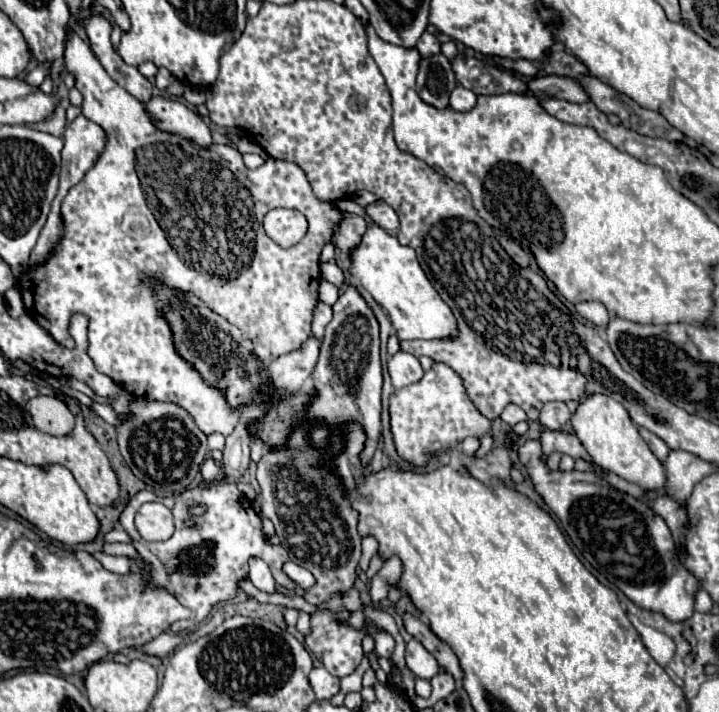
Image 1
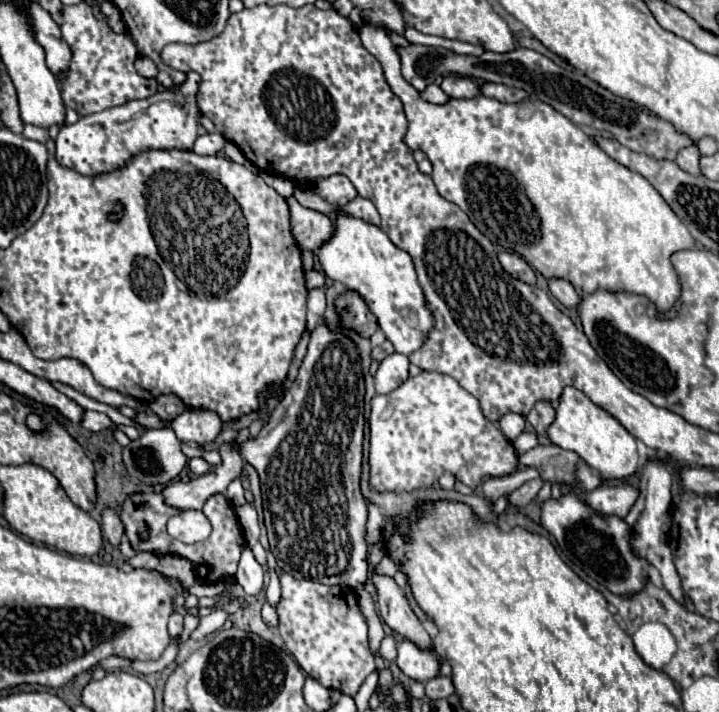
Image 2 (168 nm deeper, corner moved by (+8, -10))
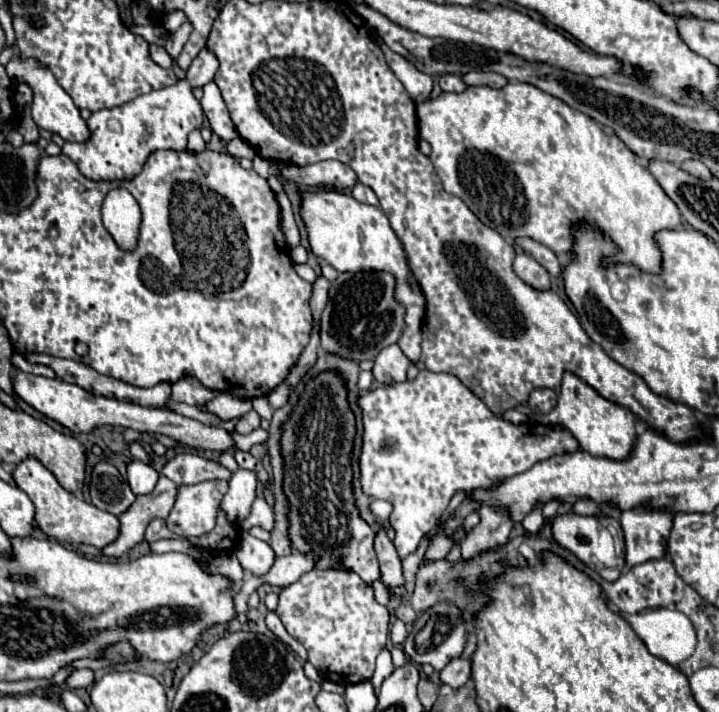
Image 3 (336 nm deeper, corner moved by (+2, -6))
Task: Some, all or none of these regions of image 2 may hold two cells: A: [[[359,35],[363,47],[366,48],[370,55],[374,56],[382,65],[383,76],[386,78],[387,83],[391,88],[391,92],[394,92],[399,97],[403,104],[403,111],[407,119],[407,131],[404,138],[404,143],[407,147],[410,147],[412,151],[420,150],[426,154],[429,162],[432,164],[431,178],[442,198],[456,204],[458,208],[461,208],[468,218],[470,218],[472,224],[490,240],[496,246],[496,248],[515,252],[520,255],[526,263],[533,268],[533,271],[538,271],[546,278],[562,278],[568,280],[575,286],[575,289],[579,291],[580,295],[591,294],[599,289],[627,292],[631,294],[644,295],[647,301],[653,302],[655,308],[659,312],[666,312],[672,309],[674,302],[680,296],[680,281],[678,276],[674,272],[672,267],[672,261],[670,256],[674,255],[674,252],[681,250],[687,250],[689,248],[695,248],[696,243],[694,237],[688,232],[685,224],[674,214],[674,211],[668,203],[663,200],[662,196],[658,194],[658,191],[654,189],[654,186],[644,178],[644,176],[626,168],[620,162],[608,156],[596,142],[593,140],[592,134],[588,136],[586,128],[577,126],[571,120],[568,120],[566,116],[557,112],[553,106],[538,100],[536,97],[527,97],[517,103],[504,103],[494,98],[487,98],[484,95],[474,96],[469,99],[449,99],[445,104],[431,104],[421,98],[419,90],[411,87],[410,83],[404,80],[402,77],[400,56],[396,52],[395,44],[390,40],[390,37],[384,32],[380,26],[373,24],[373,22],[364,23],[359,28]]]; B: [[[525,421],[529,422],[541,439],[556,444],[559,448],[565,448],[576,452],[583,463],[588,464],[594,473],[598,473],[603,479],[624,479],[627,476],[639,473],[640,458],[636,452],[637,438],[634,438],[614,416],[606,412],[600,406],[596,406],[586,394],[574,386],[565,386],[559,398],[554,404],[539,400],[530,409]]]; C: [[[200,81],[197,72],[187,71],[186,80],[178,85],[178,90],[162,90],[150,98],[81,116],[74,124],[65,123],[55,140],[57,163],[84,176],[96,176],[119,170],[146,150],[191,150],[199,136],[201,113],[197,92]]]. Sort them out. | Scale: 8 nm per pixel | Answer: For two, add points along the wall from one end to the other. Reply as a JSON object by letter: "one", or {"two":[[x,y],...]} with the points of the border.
{"A":"one","B":{"two":[[555,406],[553,419],[545,430],[545,437]]},"C":"one"}

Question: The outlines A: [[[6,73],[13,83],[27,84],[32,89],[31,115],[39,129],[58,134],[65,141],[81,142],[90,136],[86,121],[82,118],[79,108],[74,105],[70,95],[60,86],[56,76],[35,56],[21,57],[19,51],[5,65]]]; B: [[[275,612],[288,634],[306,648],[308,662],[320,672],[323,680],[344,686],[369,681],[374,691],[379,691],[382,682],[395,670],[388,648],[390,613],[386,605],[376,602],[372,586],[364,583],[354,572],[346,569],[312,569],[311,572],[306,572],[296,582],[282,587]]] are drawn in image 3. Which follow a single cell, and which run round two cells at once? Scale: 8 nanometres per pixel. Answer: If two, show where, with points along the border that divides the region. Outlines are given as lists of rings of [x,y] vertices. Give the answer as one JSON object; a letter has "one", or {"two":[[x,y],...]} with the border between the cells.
{"A":"one","B":{"two":[[387,648],[376,657],[374,669],[369,680]]}}

